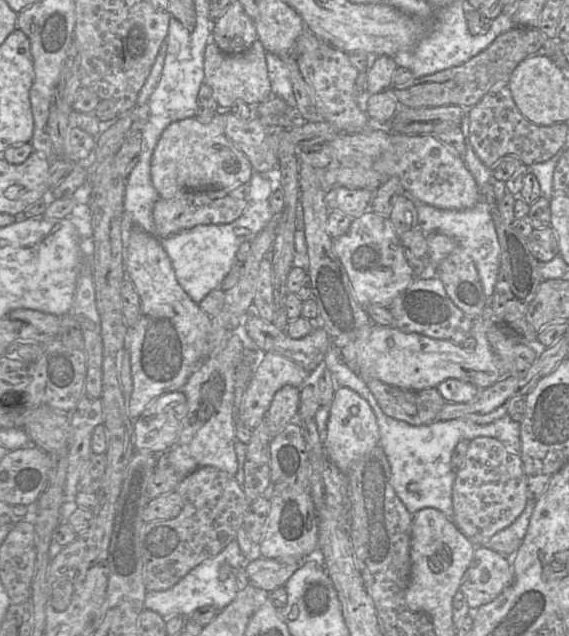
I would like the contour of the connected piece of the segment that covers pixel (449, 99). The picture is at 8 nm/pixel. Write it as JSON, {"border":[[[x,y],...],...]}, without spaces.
{"border":[[[514,27],[499,35],[485,50],[468,61],[431,75],[413,78],[402,85],[388,89],[400,106],[441,107],[462,106],[466,109],[476,105],[497,84],[508,84],[512,72],[524,59],[542,53],[548,37],[539,28]]]}

